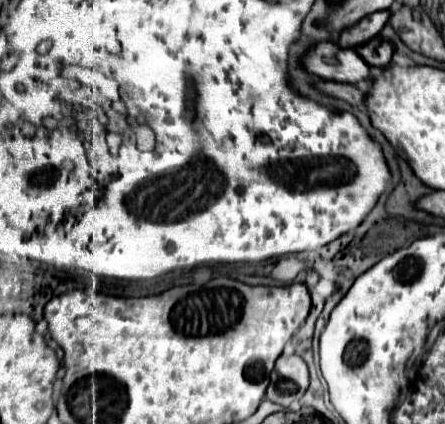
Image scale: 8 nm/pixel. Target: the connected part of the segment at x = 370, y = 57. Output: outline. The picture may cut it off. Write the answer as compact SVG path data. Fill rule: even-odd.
M378 36L372 38L372 40L368 40L366 44L356 46L354 50L362 56L362 60L364 60L366 64L370 64L370 66L374 66L374 68L390 66L392 54L394 54L392 42L388 42L388 40L382 40L382 42L380 42Z

